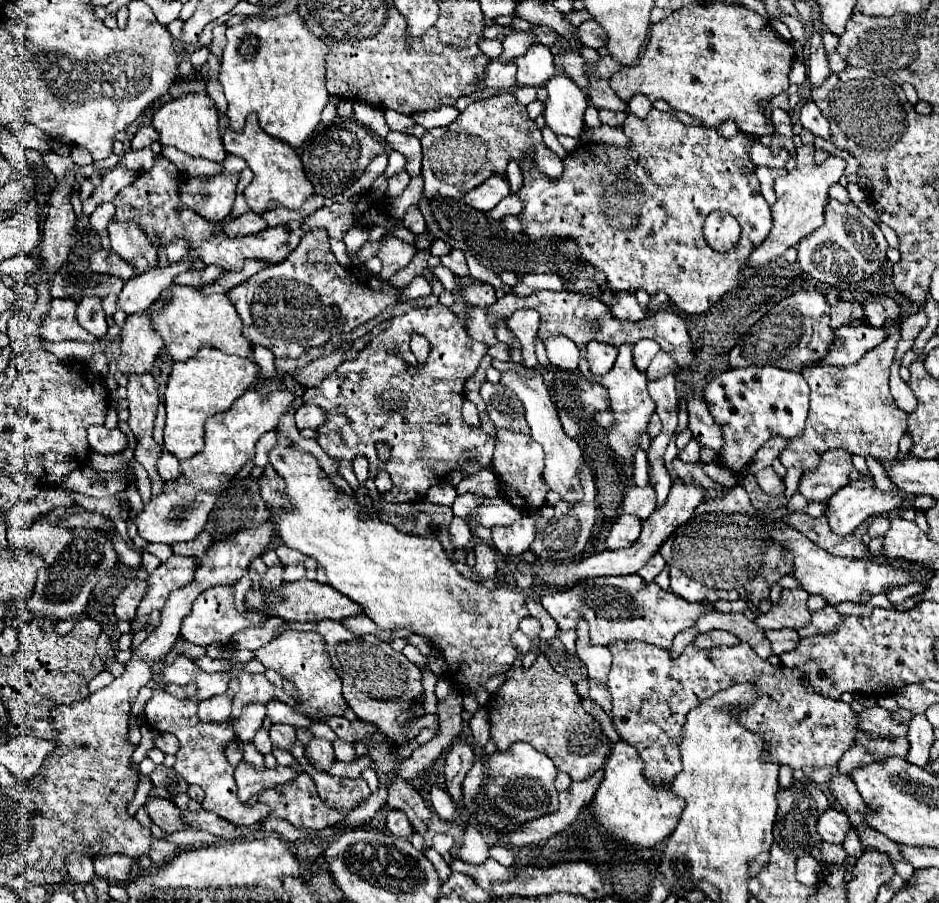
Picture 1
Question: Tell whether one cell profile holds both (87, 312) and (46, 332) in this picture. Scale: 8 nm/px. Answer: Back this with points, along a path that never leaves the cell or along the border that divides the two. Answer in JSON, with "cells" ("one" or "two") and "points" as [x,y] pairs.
{"cells":"two","points":[[79,302],[76,312],[78,322],[82,328],[88,330],[98,340]]}

